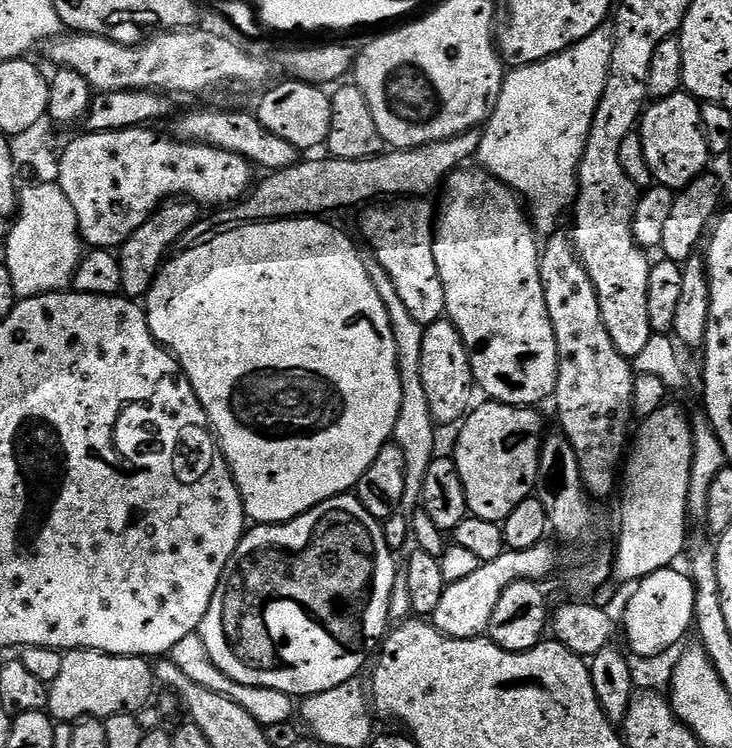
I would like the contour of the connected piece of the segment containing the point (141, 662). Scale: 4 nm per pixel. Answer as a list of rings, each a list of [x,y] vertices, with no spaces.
[[[72,650],[65,655],[62,671],[48,689],[47,711],[56,722],[71,722],[83,716],[107,718],[119,712],[135,714],[151,701],[148,699],[152,696],[152,688],[154,689],[154,668],[145,657],[106,656],[102,652]]]

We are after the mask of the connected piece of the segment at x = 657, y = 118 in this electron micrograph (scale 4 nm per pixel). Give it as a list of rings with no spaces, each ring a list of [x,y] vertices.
[[[681,90],[670,94],[666,98],[649,103],[645,107],[643,116],[640,117],[638,131],[642,138],[642,150],[646,154],[646,162],[652,171],[653,181],[657,185],[673,190],[685,188],[690,182],[694,182],[699,176],[705,175],[704,168],[710,161],[708,143],[704,137],[704,127],[700,117],[701,101],[695,96],[689,96],[687,92]]]

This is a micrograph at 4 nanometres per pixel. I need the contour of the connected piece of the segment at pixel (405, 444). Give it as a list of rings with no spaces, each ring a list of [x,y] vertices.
[[[393,290],[381,291],[380,297],[390,314],[390,324],[394,330],[398,356],[400,358],[400,377],[402,378],[402,410],[398,412],[394,443],[406,457],[406,494],[404,504],[419,505],[422,488],[426,482],[426,472],[430,470],[430,462],[436,459],[436,419],[430,414],[430,398],[426,398],[426,382],[422,378],[422,342],[425,325],[416,321],[414,314],[406,308],[406,302]]]

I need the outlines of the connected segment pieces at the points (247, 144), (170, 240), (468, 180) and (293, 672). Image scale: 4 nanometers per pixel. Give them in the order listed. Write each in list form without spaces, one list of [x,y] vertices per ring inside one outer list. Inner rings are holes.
[[[251,111],[248,112],[188,112],[185,116],[177,115],[175,139],[186,144],[209,144],[211,148],[226,150],[230,154],[244,157],[249,164],[259,166],[268,172],[286,170],[299,164],[302,159],[301,149],[290,146],[286,138],[270,134],[266,126]]]
[[[187,198],[164,201],[156,209],[155,214],[146,222],[142,222],[142,226],[138,226],[138,230],[134,230],[134,234],[130,234],[128,241],[121,244],[118,249],[122,266],[120,292],[128,298],[147,297],[148,291],[152,289],[152,283],[156,281],[156,275],[160,273],[170,253],[176,248],[178,238],[186,234],[186,230],[190,230],[190,226],[194,226],[201,216],[201,209]]]
[[[464,166],[447,177],[443,185],[444,205],[438,208],[438,215],[434,220],[434,262],[438,262],[438,274],[442,278],[442,286],[446,290],[446,316],[452,325],[462,334],[463,342],[468,347],[470,360],[472,362],[472,373],[476,379],[477,389],[485,392],[489,401],[498,404],[512,404],[516,408],[525,406],[540,406],[544,399],[551,397],[556,391],[556,383],[560,377],[560,350],[556,341],[554,326],[550,320],[544,287],[540,277],[540,257],[542,255],[542,244],[533,228],[531,219],[522,207],[521,197],[517,196],[512,189],[506,187],[497,176],[481,170],[479,167]]]
[[[352,494],[330,498],[326,502],[314,506],[309,512],[303,512],[301,516],[287,520],[285,524],[261,524],[249,527],[240,539],[240,545],[234,550],[234,554],[218,582],[218,590],[214,590],[214,598],[202,618],[198,634],[202,638],[202,642],[206,642],[206,650],[214,662],[214,666],[218,666],[218,670],[222,670],[222,674],[234,678],[234,682],[242,682],[246,686],[282,690],[282,694],[293,698],[307,698],[314,694],[322,694],[326,690],[334,690],[334,686],[342,686],[348,680],[357,679],[361,675],[359,672],[363,670],[368,655],[370,655],[370,660],[389,631],[390,594],[394,590],[398,571],[396,560],[397,557],[386,546],[381,521],[374,519],[366,510],[366,506],[362,506],[362,502]]]

